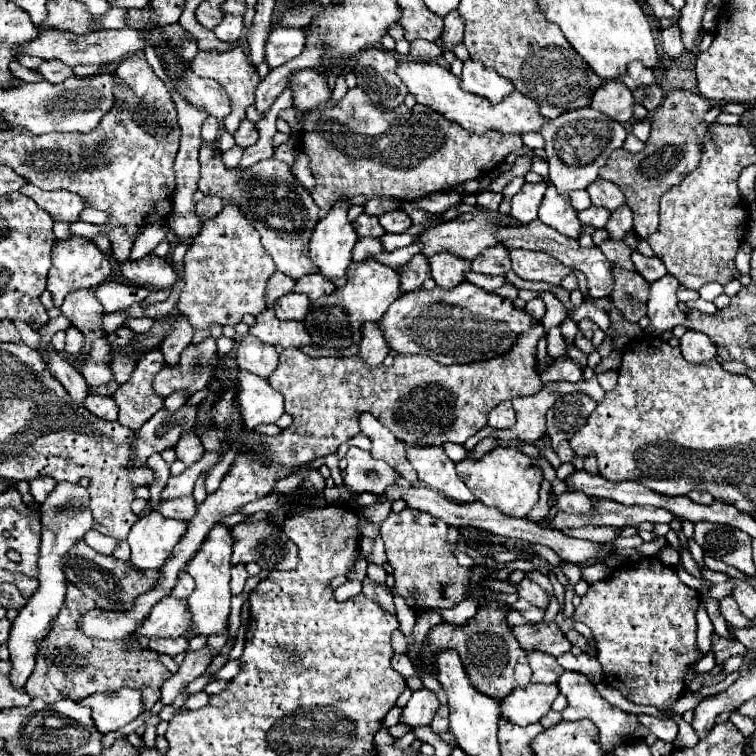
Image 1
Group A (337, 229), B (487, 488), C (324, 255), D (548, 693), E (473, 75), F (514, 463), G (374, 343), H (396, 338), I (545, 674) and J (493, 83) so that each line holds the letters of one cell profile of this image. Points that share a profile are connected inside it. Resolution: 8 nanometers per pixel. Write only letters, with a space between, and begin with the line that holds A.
A C
B F
D
E J
G
H
I

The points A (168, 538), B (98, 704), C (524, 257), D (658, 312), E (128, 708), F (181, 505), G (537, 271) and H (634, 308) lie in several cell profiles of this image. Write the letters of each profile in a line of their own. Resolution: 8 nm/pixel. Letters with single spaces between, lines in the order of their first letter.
A
B E
C G
D
F
H

